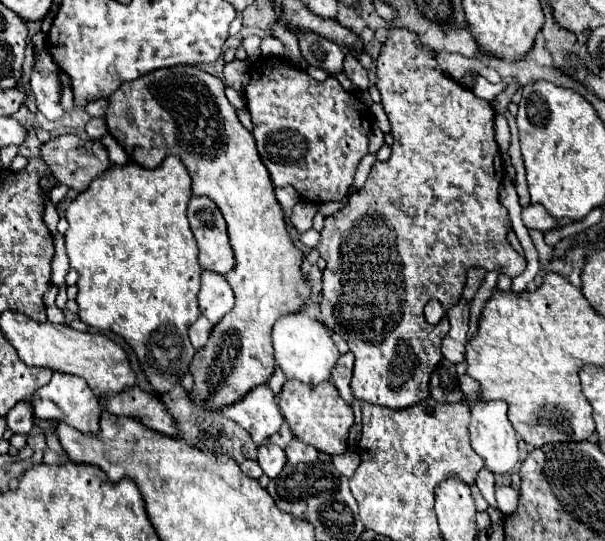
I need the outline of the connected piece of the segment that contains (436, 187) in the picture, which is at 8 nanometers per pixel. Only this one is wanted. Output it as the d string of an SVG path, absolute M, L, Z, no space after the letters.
M390 28L388 30L388 38L380 48L380 56L376 62L376 86L382 94L382 106L384 112L388 114L388 120L392 124L392 136L394 136L394 146L392 146L392 156L388 162L376 162L372 166L372 172L366 180L366 184L350 194L348 204L326 218L322 240L316 246L320 256L328 262L326 270L324 270L324 290L322 290L322 322L328 330L340 334L348 346L350 352L356 356L356 364L354 364L354 376L352 376L352 394L356 400L364 400L370 404L380 404L392 410L402 410L402 408L410 408L422 400L430 398L430 390L428 390L428 382L430 382L430 374L434 372L436 364L442 360L442 352L440 352L440 344L442 338L448 334L450 330L450 322L444 316L438 324L428 324L424 318L424 306L428 300L438 298L444 310L450 310L452 306L456 306L462 298L462 290L466 286L466 276L470 268L484 268L484 270L500 270L502 274L508 274L510 278L522 274L526 270L526 260L524 256L520 256L508 242L508 232L512 230L510 218L508 218L508 210L500 204L498 200L498 186L504 180L504 162L494 138L494 110L492 104L488 100L480 100L478 96L474 96L474 92L466 86L462 86L460 82L454 82L452 78L448 78L440 68L438 62L434 60L434 52L420 44L418 36L406 28Z

